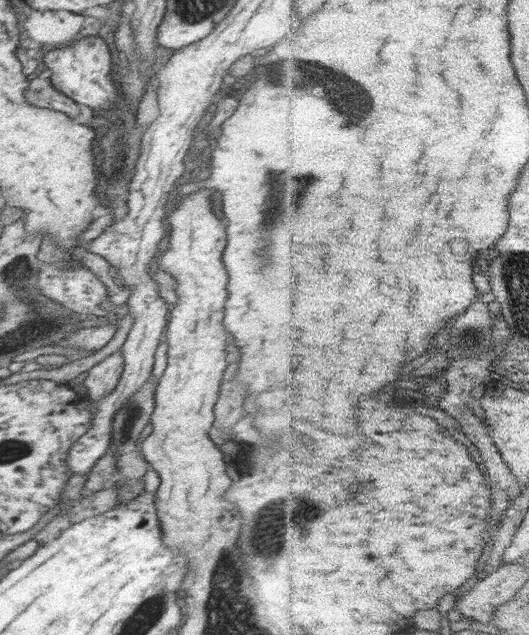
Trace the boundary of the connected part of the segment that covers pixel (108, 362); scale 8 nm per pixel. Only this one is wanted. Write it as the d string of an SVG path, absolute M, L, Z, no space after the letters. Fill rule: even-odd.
M121 349L93 366L83 382L87 392L85 398L92 403L108 396L119 383L123 368L124 359Z

